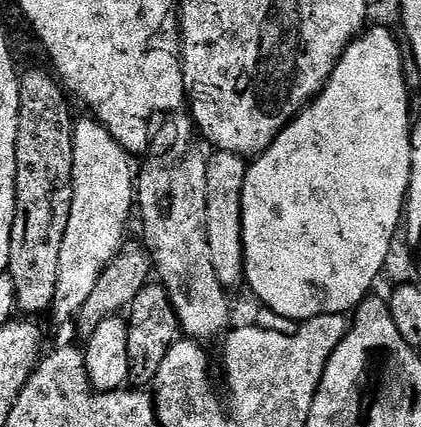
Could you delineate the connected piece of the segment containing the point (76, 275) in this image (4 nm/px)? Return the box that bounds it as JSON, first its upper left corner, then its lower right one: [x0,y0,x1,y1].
[51,119,133,325]

